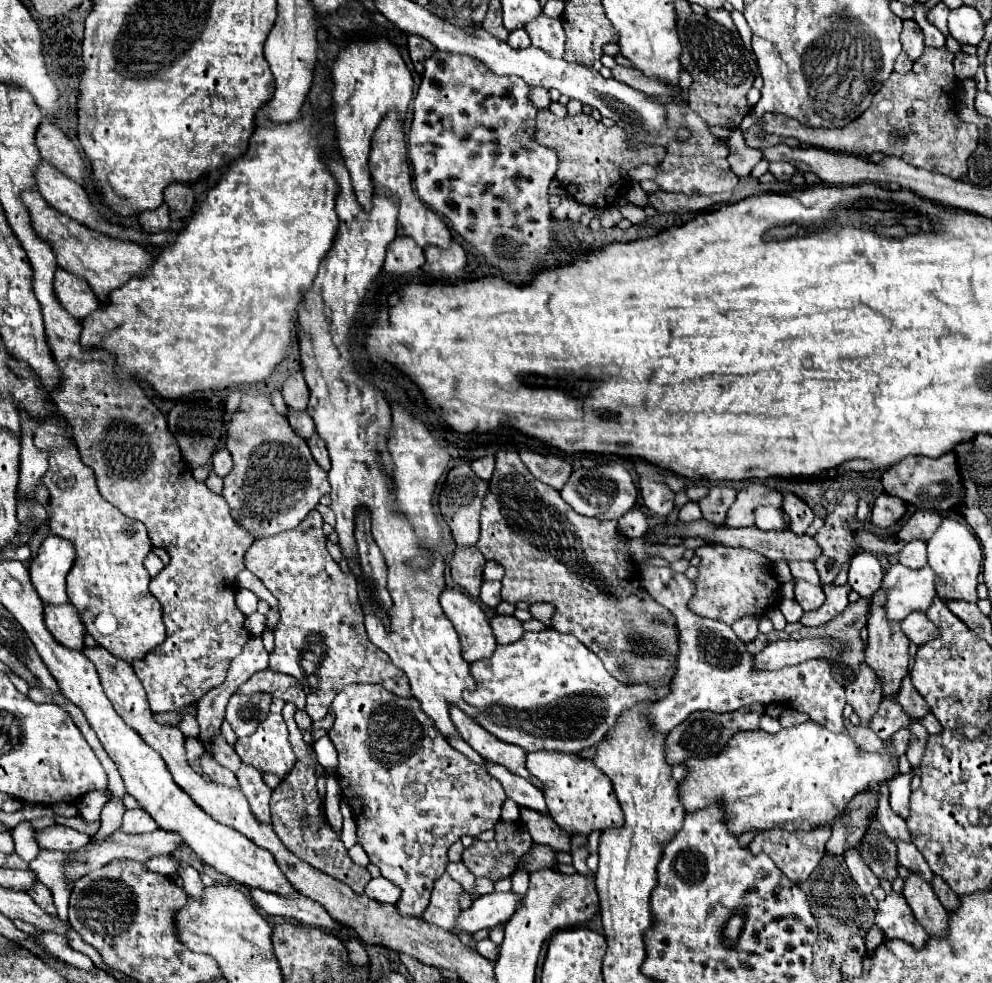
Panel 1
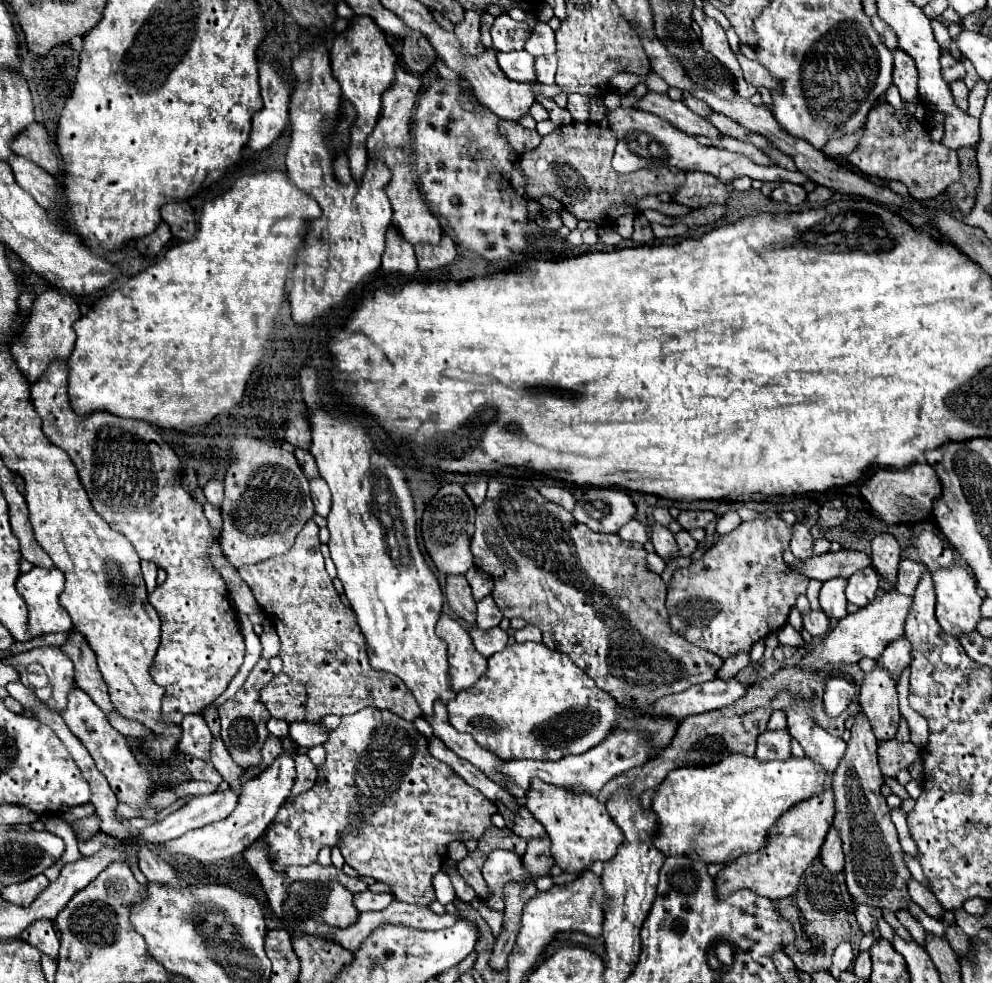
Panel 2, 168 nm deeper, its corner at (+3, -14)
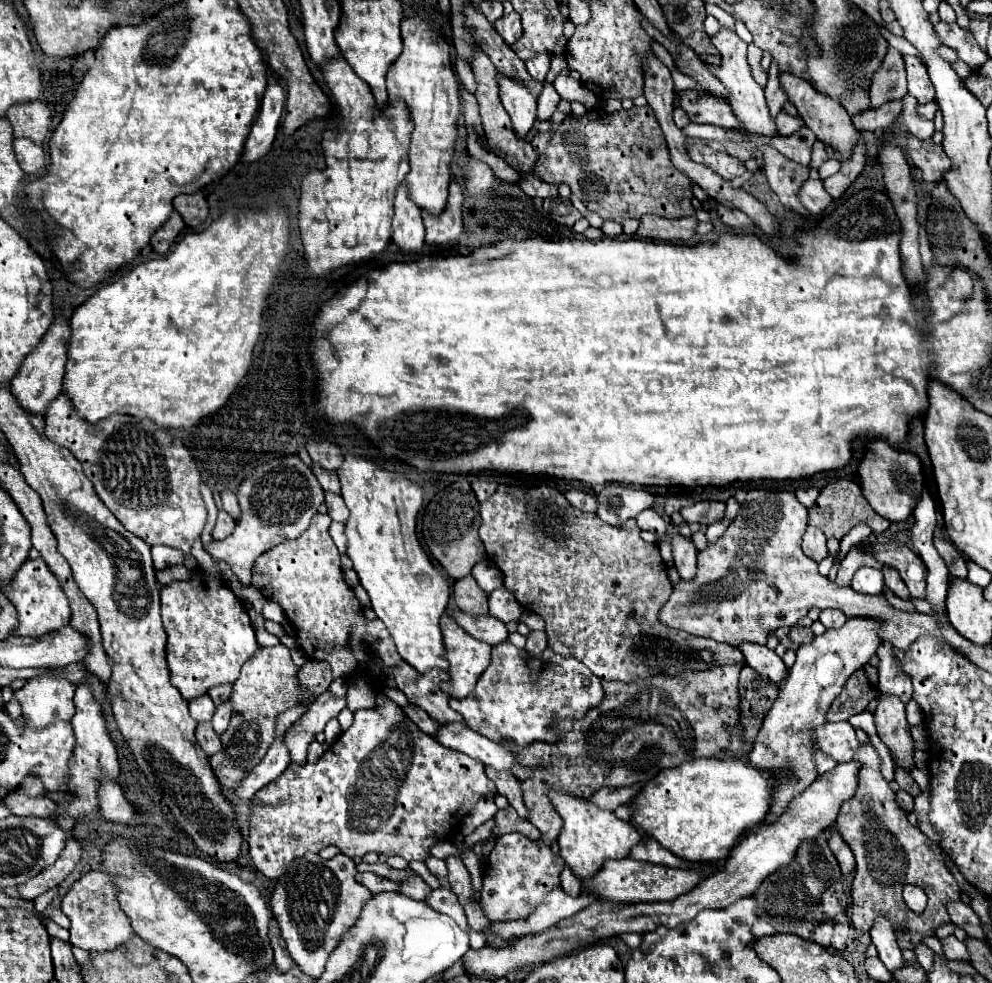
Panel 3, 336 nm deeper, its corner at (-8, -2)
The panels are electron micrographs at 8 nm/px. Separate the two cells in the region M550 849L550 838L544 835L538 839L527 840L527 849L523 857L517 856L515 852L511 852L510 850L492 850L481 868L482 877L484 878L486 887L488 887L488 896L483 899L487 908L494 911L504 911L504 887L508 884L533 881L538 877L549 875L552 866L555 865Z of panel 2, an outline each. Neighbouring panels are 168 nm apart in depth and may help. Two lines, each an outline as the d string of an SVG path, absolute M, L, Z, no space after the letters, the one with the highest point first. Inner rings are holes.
M547 835L538 839L527 840L527 849L521 860L534 880L549 875L552 866L555 865L550 849L551 841Z
M492 850L486 857L481 868L485 885L488 887L488 896L483 899L487 908L494 911L504 911L505 890L508 884L533 881L521 857L510 850Z

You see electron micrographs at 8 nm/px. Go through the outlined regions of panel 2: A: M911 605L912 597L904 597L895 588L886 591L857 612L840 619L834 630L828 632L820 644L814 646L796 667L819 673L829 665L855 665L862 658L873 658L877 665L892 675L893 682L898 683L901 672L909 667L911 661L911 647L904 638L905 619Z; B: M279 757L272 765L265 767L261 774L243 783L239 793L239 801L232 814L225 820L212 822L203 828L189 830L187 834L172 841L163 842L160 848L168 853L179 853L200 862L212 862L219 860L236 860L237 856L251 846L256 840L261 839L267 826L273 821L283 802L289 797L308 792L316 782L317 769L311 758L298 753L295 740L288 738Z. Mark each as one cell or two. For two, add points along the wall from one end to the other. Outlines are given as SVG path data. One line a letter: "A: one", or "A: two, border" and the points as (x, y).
A: two, border (903, 637), (900, 635), (892, 640), (883, 649), (877, 660)
B: two, border (299, 753), (294, 758), (295, 777), (289, 796)

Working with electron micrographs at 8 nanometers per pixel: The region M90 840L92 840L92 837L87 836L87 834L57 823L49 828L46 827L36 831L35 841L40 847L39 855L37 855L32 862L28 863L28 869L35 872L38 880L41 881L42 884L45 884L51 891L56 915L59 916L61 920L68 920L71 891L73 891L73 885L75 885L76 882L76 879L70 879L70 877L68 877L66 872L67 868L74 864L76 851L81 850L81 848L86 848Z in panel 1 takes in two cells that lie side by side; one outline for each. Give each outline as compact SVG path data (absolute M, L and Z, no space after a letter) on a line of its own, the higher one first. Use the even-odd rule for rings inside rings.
M57 823L49 828L36 831L35 834L35 841L40 848L74 854L81 848L86 848L90 840L92 837L87 834Z
M40 848L39 855L28 863L28 869L35 872L38 880L51 891L56 915L61 920L68 920L71 891L76 879L70 879L66 871L68 866L74 864L74 860L74 853Z

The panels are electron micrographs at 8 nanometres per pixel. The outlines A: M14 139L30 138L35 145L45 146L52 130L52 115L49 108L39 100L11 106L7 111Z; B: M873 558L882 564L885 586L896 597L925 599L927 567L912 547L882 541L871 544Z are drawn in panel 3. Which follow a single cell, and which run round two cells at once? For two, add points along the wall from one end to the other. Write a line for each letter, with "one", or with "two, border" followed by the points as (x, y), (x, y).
A: one
B: two, border (882, 565), (887, 563), (898, 572), (910, 596)

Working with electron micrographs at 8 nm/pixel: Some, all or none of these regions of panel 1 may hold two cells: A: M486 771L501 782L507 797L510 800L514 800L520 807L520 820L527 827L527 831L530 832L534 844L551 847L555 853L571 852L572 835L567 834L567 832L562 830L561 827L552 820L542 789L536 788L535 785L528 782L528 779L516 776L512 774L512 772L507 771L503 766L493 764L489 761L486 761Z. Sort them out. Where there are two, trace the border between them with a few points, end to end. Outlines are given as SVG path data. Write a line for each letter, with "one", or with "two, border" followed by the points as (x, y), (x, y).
A: two, border (520, 807), (529, 807), (549, 815)

